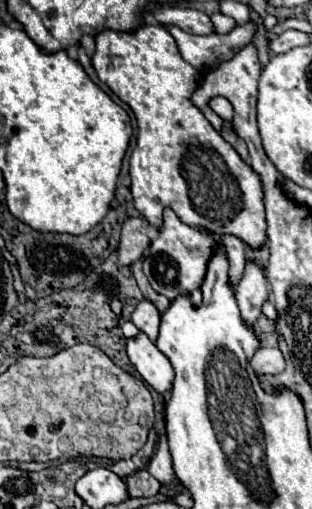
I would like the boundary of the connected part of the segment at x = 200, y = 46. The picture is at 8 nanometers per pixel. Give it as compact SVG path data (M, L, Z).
M248 21L240 27L234 27L226 35L190 35L180 27L170 27L170 35L176 39L178 49L192 67L198 71L214 69L218 63L232 59L242 47L252 43L256 35L256 23Z

